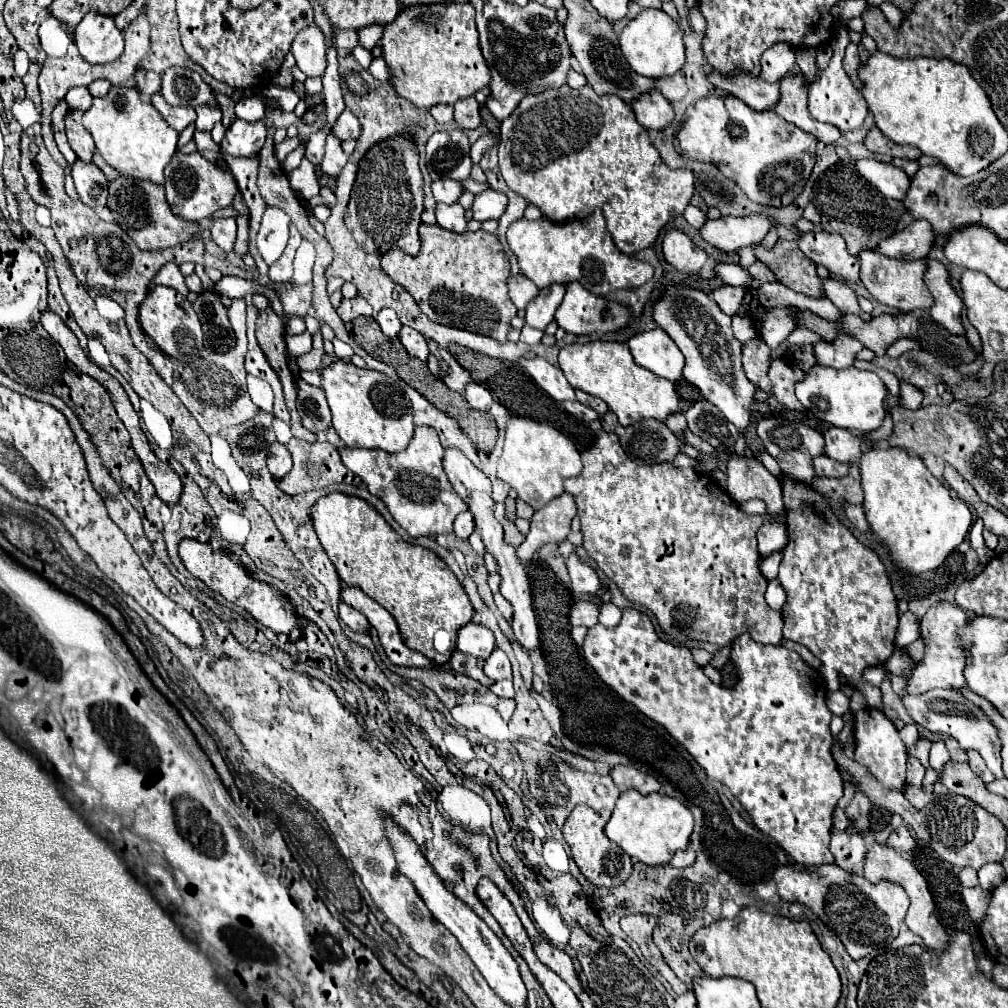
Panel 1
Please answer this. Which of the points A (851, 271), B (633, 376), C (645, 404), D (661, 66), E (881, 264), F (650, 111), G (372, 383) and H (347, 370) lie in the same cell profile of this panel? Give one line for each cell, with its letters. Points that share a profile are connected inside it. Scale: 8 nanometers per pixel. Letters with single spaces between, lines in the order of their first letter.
A
B C
D
E
F
G H

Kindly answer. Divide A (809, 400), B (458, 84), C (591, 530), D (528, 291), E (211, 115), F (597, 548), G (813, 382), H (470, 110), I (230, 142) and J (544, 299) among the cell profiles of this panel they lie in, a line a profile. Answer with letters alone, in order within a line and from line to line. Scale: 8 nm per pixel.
A G
B
C F
D
E
H
I
J

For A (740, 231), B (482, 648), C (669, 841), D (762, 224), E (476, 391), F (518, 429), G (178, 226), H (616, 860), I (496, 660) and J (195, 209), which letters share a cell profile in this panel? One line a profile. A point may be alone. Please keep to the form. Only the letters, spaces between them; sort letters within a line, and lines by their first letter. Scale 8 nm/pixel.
A D
B
C
E
F
G
H
I
J

